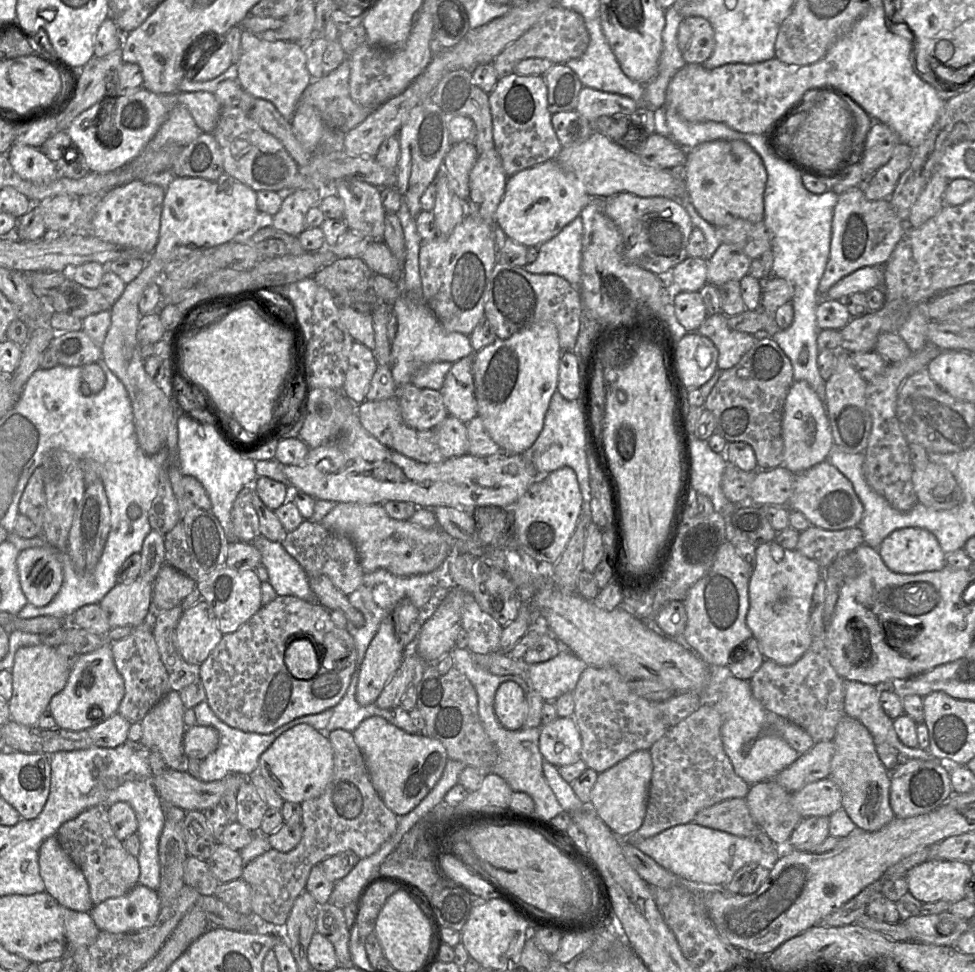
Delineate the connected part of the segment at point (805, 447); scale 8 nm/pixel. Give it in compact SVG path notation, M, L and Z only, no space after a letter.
M794 381L789 389L783 410L782 436L784 440L782 466L795 474L826 461L834 450L832 428L824 404L806 381Z

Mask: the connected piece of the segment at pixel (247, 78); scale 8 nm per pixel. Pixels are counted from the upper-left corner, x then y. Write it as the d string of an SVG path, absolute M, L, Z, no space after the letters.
M242 31L237 68L237 81L243 90L271 102L288 121L292 120L302 93L313 81L307 69L304 45L289 41L266 41L248 31Z

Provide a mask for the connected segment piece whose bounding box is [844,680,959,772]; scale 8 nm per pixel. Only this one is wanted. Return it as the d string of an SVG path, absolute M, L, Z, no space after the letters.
M845 680L844 682L844 708L845 708L845 714L858 720L861 722L870 732L874 739L875 745L880 744L887 744L889 746L892 746L896 748L902 759L911 759L911 758L917 758L925 761L933 761L938 760L939 764L942 764L946 769L948 769L950 772L959 766L955 761L952 761L950 759L939 759L931 754L929 750L921 749L920 747L908 747L904 745L895 729L894 729L894 720L892 720L883 710L880 700L879 700L879 693L880 688L877 688L874 685L870 684L864 684L857 681L849 681Z

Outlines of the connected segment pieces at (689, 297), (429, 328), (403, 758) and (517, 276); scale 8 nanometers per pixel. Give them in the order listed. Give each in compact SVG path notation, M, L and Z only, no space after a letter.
M681 292L674 299L677 321L687 330L697 332L708 316L699 292Z
M402 293L391 308L398 322L398 333L391 343L391 373L397 387L412 383L415 372L430 363L438 361L454 363L476 353L470 342L470 337L445 330L424 301L410 299Z
M379 716L363 720L353 737L375 790L398 817L414 809L434 788L448 761L446 749L437 739L424 733L409 734Z
M497 262L489 283L485 304L485 318L492 325L498 339L537 323L552 323L558 331L562 351L572 351L580 331L581 297L577 287L555 274L533 274L524 267Z

